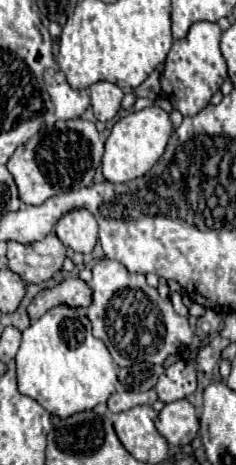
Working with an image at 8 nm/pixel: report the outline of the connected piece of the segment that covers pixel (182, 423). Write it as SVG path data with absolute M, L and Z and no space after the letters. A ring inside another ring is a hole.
M188 400L170 402L160 410L156 428L170 446L188 446L200 428L196 408Z

